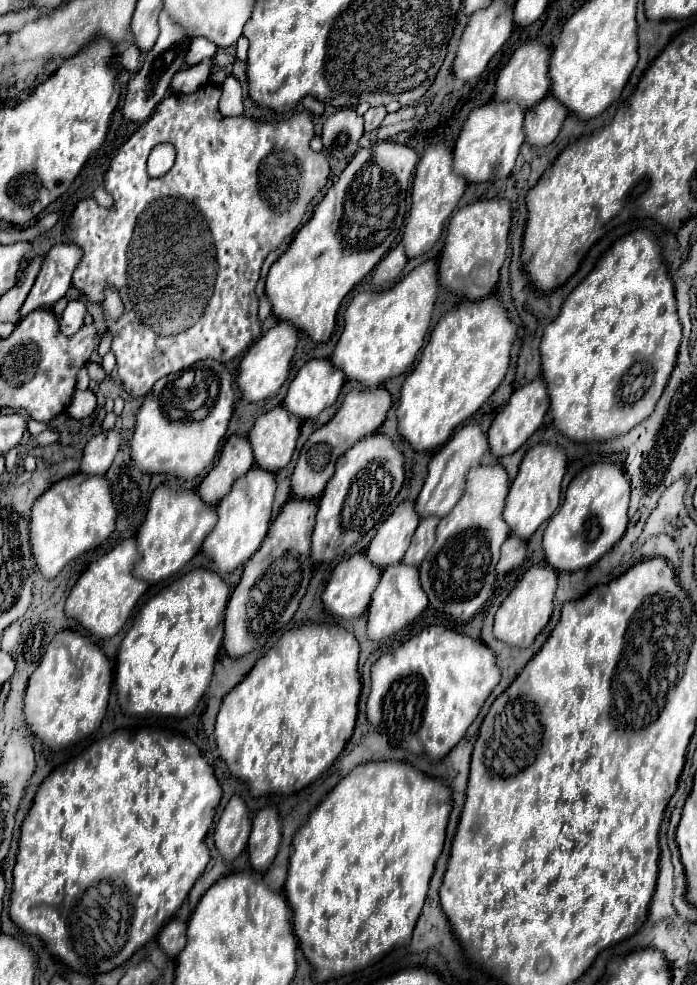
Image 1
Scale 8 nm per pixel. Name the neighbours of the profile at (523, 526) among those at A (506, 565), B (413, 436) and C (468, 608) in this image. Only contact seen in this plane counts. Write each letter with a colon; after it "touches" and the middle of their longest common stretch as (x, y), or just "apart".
A: touches (518, 537)
B: apart
C: touches (504, 507)

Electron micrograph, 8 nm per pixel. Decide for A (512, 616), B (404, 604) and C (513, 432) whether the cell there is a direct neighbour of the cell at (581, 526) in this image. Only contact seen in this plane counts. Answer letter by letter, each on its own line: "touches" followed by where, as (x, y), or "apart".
A: touches (552, 567)
B: apart
C: apart

